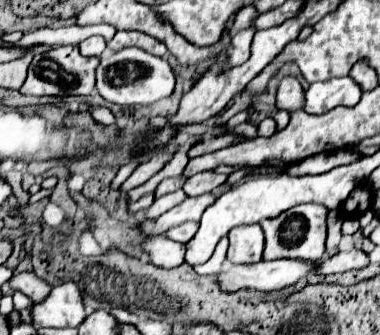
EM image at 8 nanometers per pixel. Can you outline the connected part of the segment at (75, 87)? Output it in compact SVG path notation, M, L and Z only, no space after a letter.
M62 45L62 47L46 51L46 53L36 53L34 61L30 63L28 77L26 77L24 85L20 87L20 93L22 95L34 95L34 97L90 95L92 89L94 89L94 69L96 69L96 65L98 65L98 57L82 57L76 45Z

